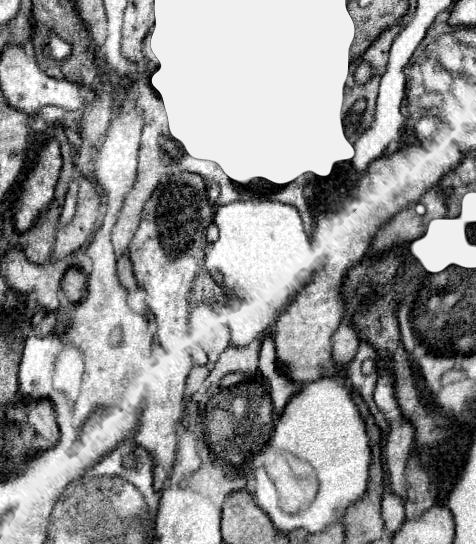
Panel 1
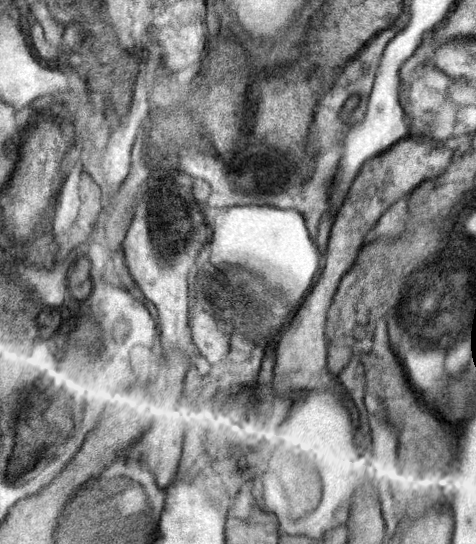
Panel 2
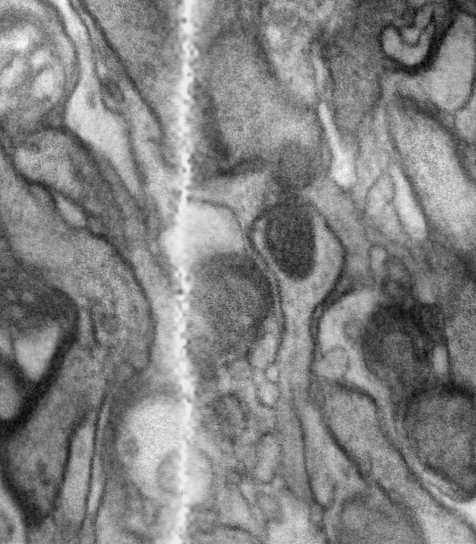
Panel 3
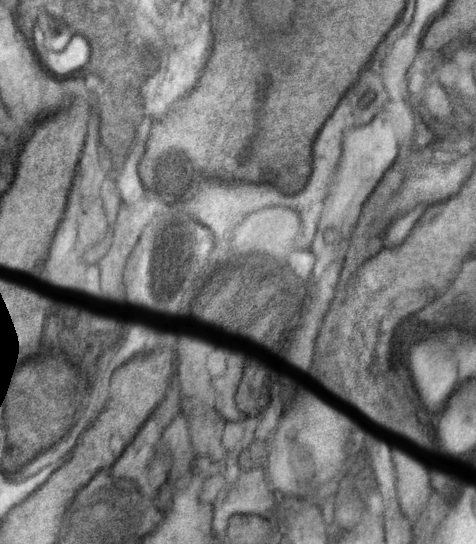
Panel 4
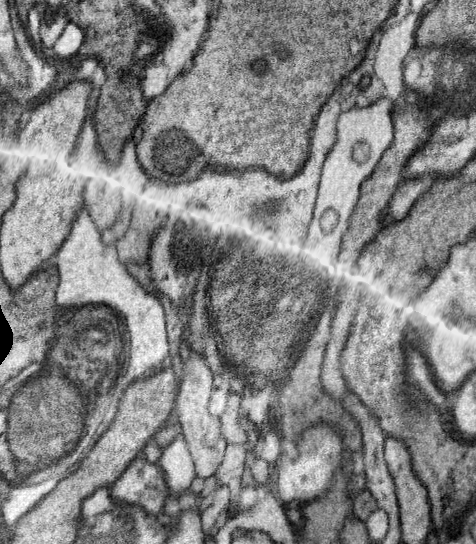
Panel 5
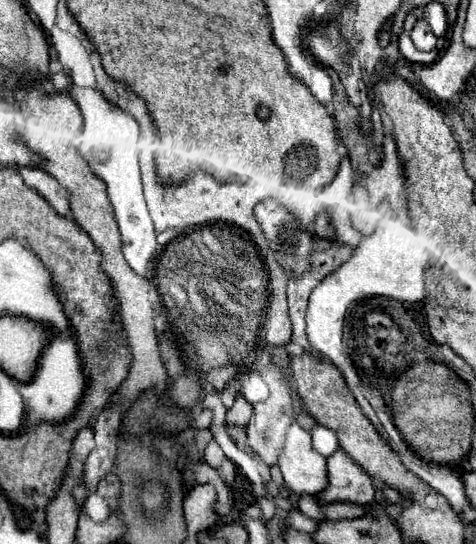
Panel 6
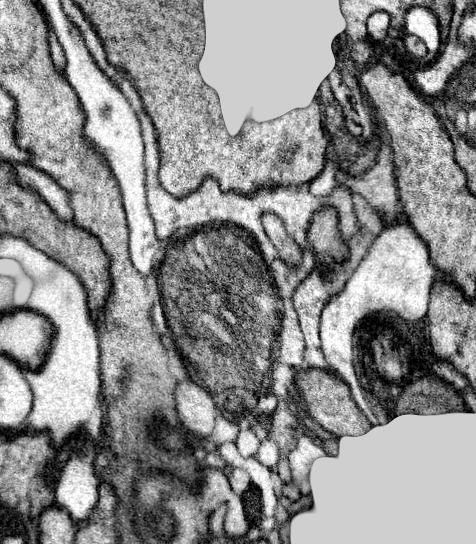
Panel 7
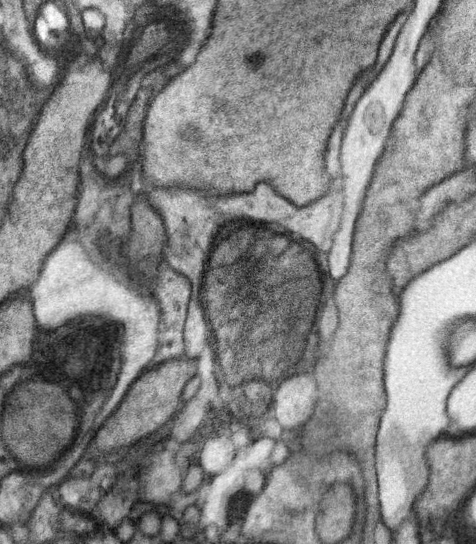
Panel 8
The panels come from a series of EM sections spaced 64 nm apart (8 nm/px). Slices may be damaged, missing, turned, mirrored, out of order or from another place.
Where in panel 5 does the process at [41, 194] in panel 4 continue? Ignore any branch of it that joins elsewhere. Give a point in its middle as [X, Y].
[50, 198]

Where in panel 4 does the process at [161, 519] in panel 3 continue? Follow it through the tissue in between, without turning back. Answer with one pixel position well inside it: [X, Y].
[305, 529]

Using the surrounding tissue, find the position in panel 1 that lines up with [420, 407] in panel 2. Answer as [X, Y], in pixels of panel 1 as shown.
[435, 409]

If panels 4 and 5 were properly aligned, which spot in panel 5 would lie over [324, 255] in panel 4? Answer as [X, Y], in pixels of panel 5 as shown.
[321, 241]

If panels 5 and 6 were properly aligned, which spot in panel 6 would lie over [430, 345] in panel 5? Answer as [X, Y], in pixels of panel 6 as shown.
[43, 344]

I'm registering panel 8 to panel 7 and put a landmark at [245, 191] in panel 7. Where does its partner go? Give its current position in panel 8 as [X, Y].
[225, 189]

